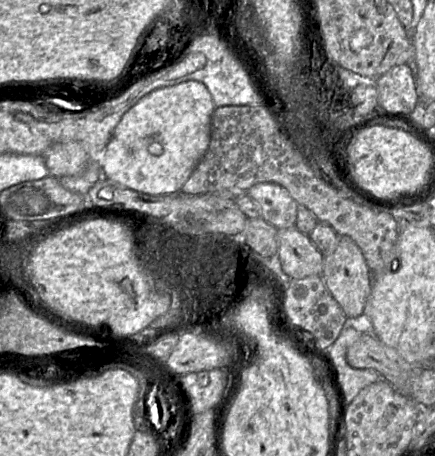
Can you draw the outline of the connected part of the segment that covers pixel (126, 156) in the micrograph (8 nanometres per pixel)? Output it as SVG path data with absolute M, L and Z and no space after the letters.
M195 80L153 90L121 118L103 155L103 177L151 194L179 194L208 150L216 107L207 87Z

